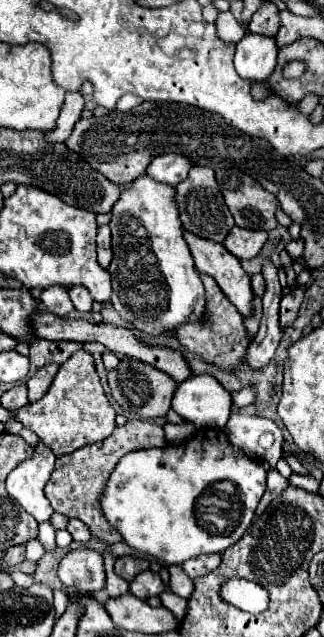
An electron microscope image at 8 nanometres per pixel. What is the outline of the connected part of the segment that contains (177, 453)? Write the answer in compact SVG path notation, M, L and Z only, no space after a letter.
M200 429L182 445L140 449L124 455L108 481L100 503L106 519L122 533L130 547L158 557L168 565L182 565L192 557L222 553L234 545L250 527L264 491L266 469L262 463L248 459L244 451L232 447L222 429Z

